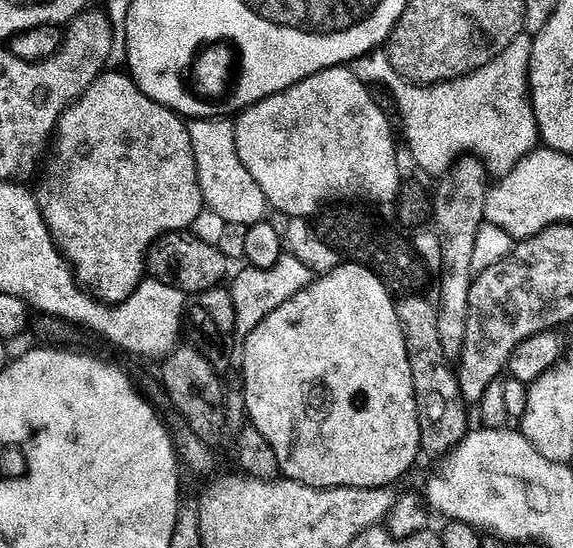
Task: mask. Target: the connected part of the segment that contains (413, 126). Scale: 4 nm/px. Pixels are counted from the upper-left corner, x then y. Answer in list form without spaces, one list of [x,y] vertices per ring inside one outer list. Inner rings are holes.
[[[521,33],[496,60],[490,61],[485,68],[478,69],[472,75],[464,76],[449,83],[436,86],[420,86],[408,82],[396,71],[388,57],[365,57],[356,60],[354,70],[358,78],[376,83],[385,83],[396,94],[396,103],[404,114],[404,127],[408,130],[408,147],[412,150],[412,159],[428,175],[443,177],[455,165],[460,156],[477,153],[479,158],[489,164],[511,169],[532,151],[537,150],[541,142],[540,126],[532,108],[532,93],[528,85],[530,57],[532,56],[533,36]]]

